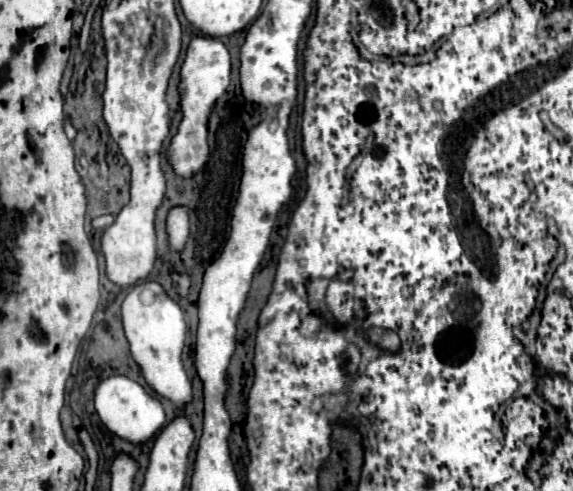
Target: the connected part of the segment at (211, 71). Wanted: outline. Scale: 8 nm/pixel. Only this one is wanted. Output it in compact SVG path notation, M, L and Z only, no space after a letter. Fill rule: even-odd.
M194 36L188 44L186 58L180 68L180 130L172 138L168 146L168 160L170 166L176 168L176 176L180 178L192 178L198 174L204 164L208 162L208 118L212 114L212 108L222 96L229 84L231 74L231 57L228 48L220 38L212 36Z

